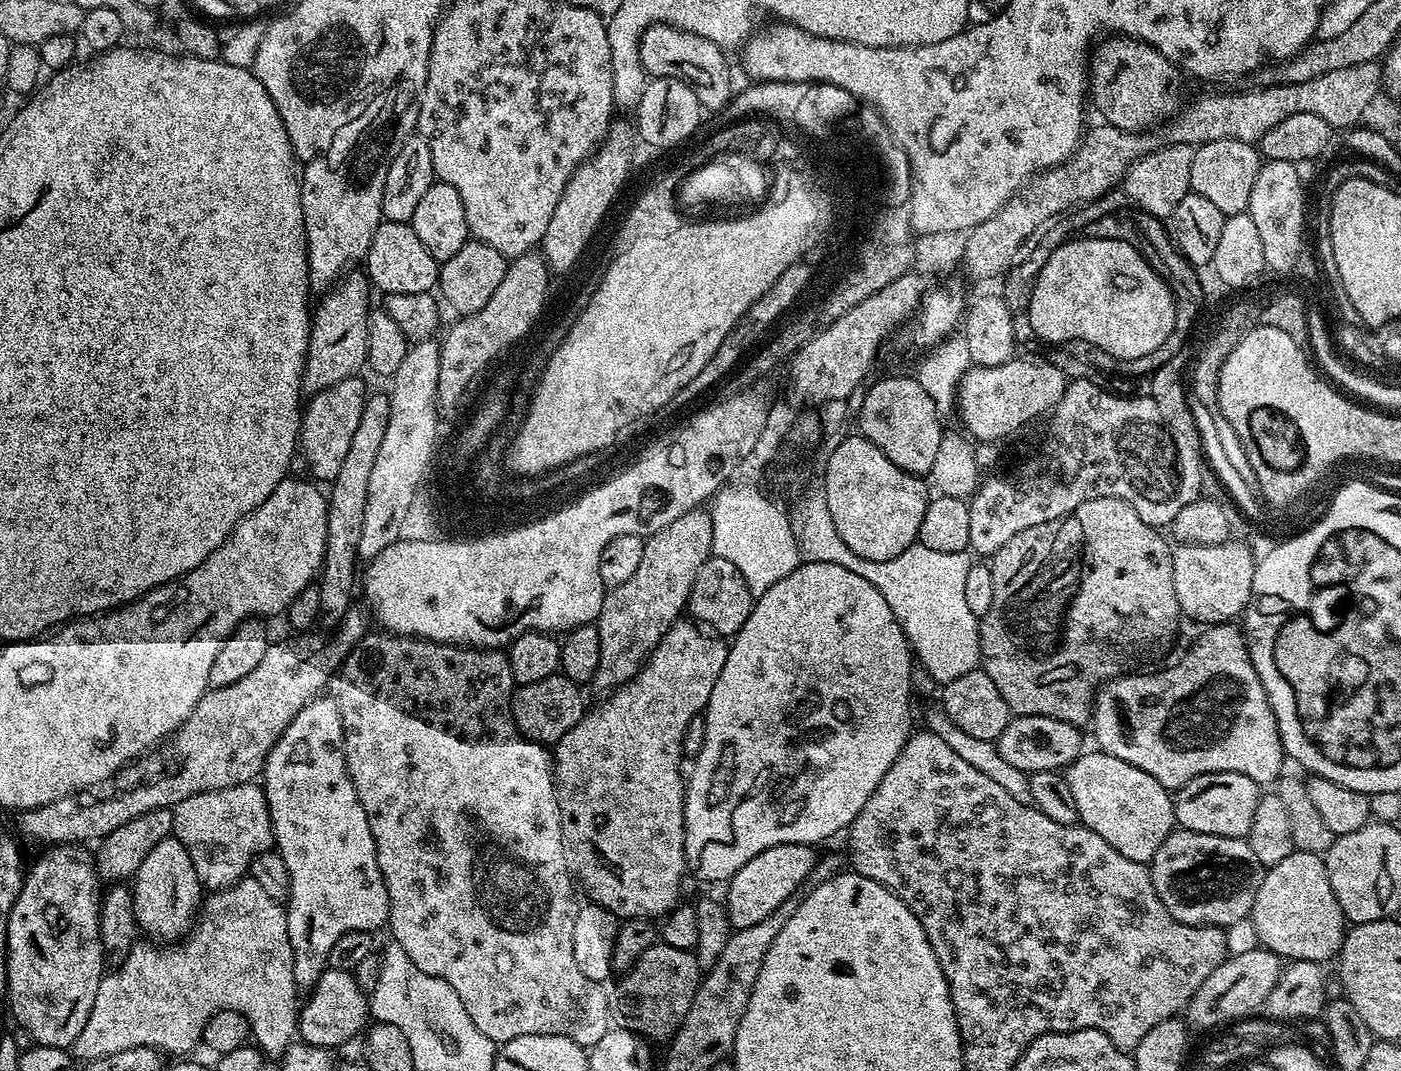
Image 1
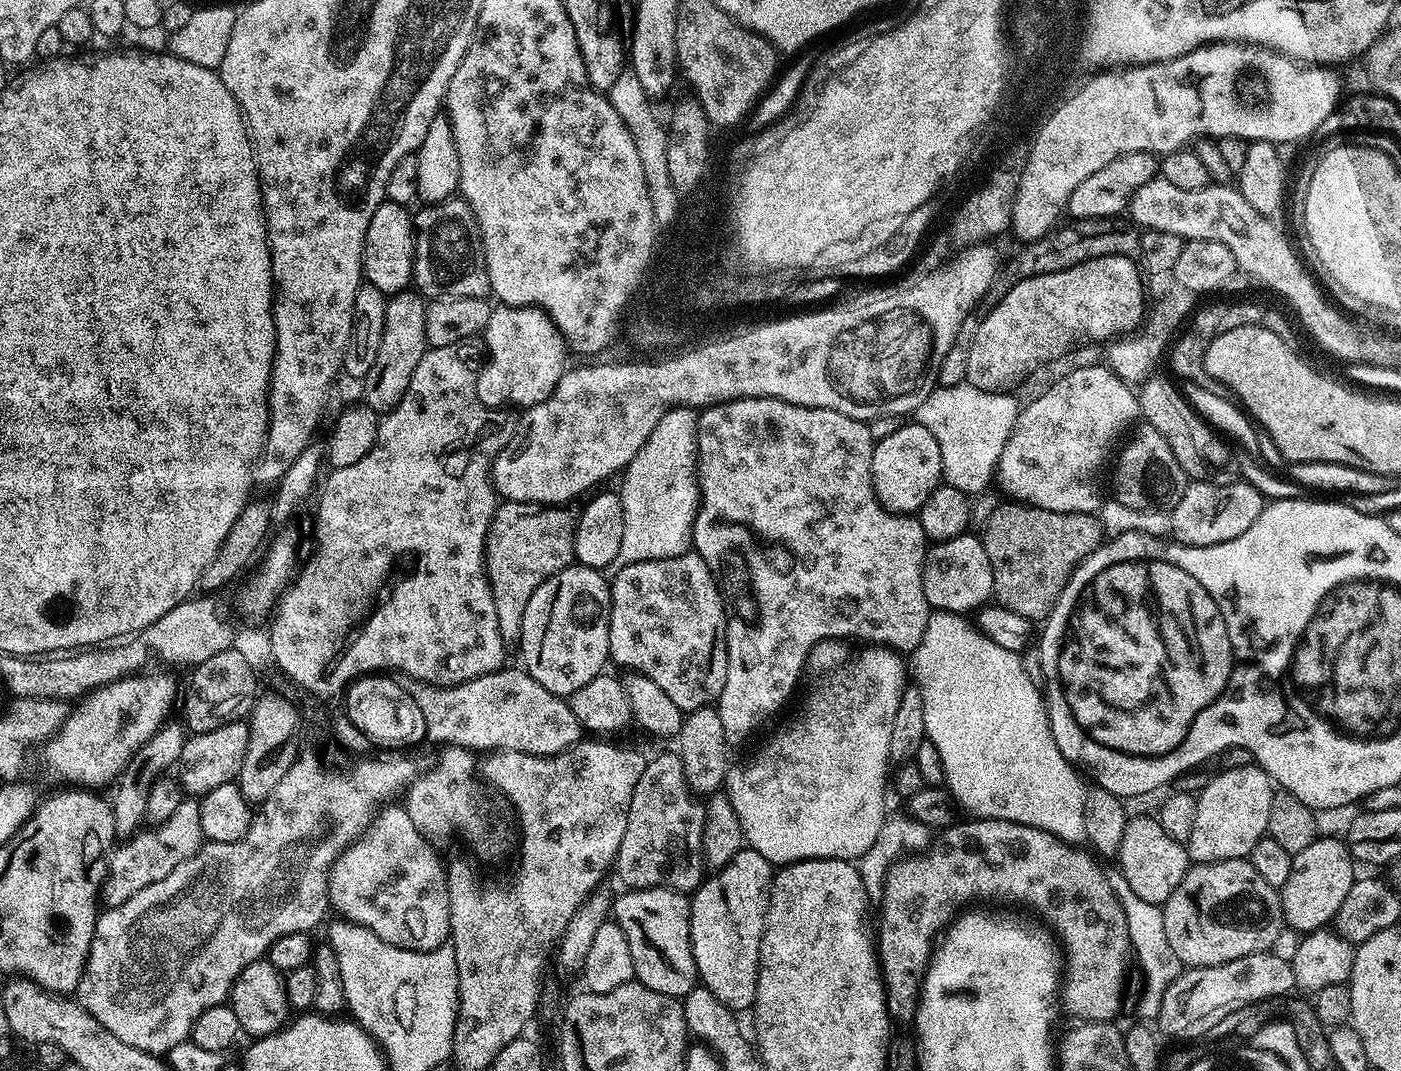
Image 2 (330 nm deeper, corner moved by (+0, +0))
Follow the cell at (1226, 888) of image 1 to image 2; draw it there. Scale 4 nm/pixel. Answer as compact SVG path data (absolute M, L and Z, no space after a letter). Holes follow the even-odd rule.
M1247 859L1193 863L1162 907L1166 938L1181 965L1188 968L1218 966L1246 954L1267 952L1286 926L1278 889L1265 882Z

